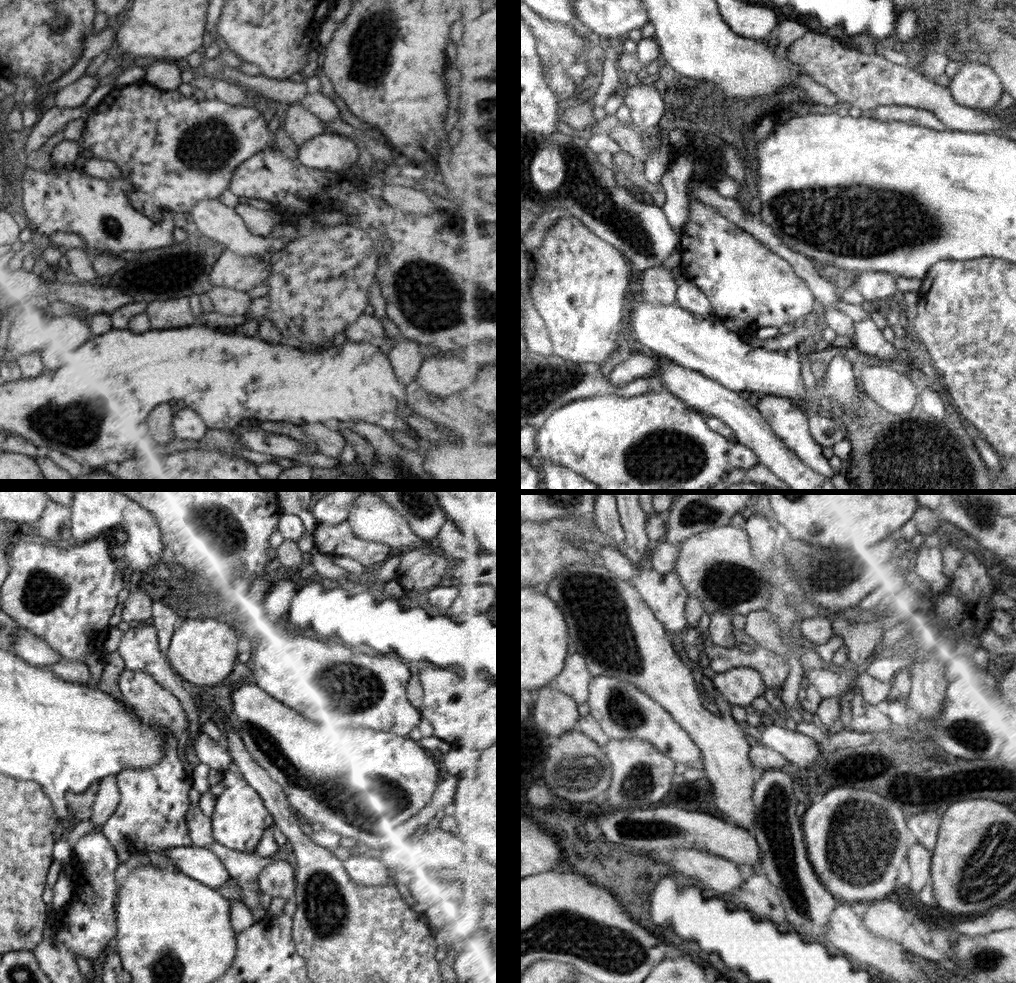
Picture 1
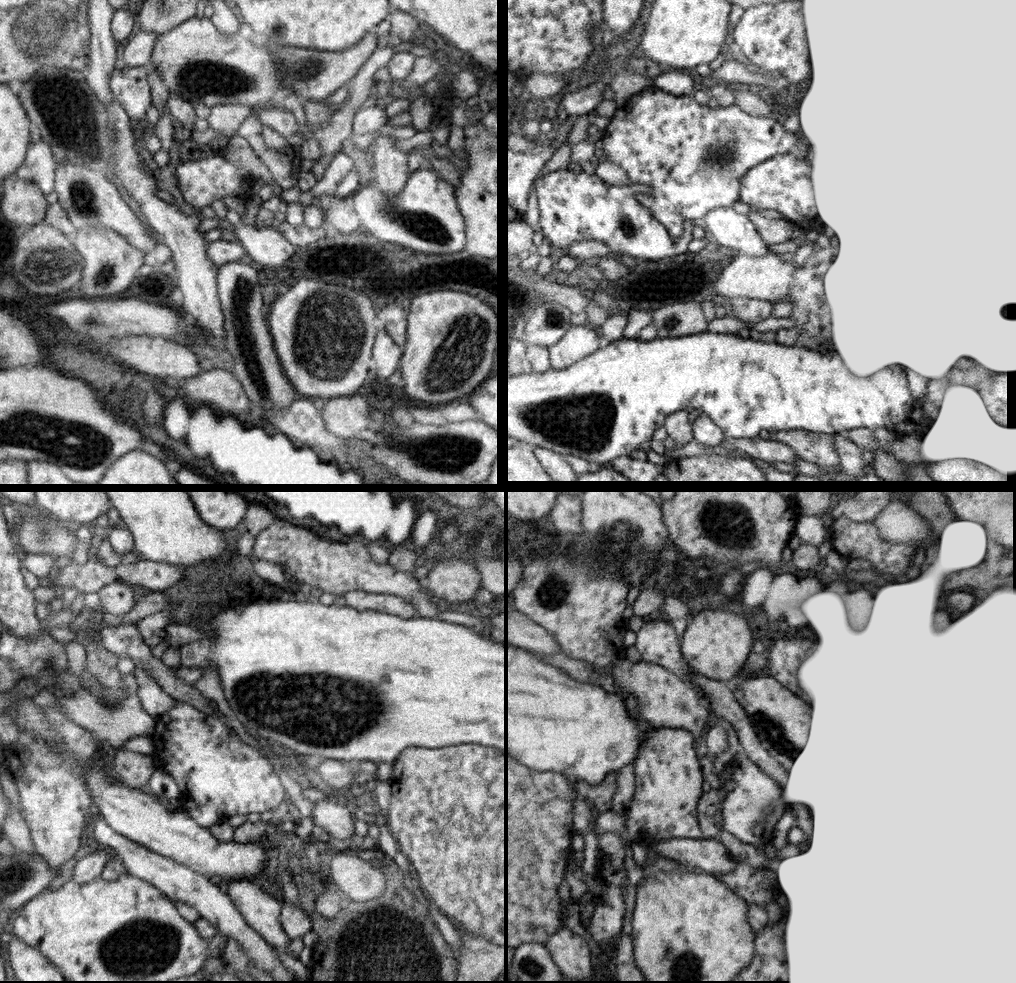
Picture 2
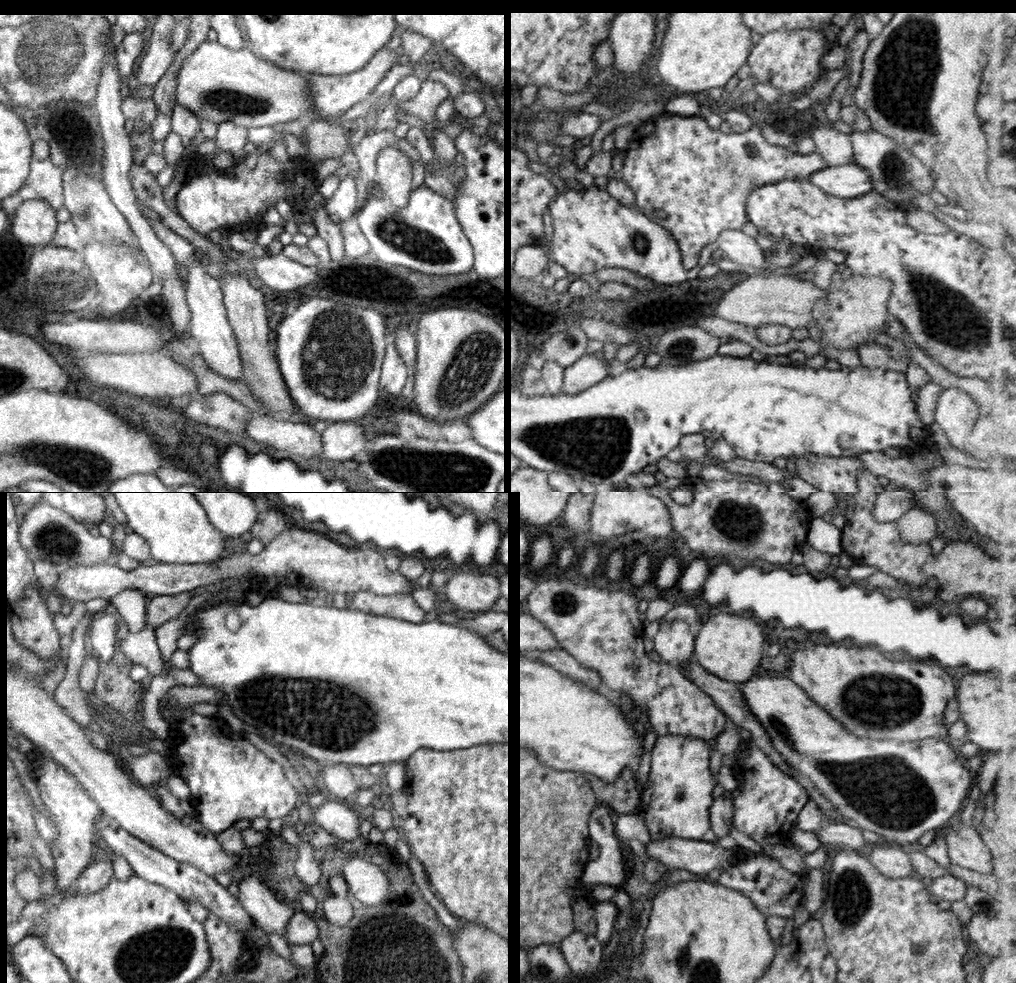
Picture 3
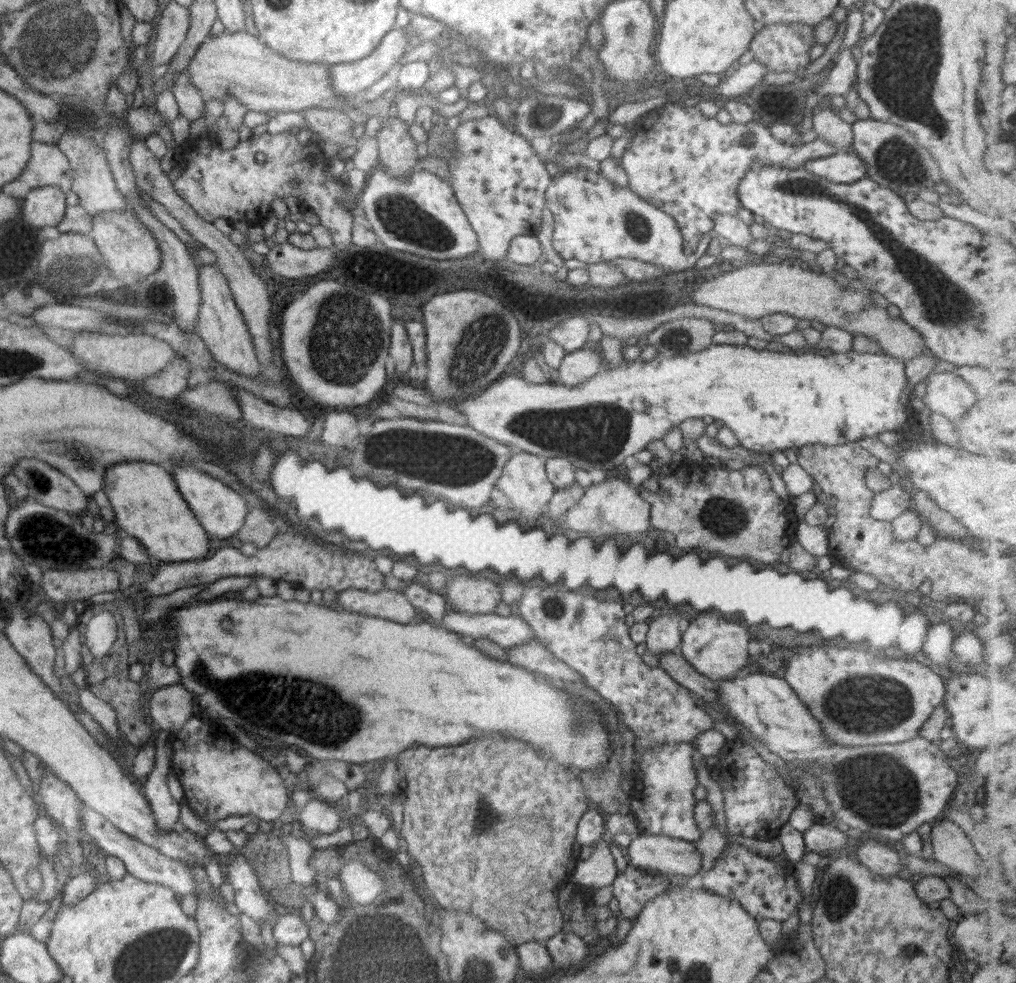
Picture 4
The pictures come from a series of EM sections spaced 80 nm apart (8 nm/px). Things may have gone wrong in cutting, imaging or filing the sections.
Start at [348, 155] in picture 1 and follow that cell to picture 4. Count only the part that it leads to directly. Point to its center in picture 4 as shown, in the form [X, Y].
[845, 168]

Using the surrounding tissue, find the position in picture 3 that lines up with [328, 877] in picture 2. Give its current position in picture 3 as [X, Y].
[340, 881]

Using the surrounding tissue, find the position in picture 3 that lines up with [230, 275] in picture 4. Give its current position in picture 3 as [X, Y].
[225, 289]

